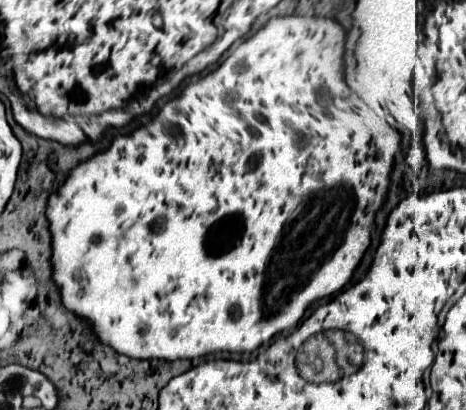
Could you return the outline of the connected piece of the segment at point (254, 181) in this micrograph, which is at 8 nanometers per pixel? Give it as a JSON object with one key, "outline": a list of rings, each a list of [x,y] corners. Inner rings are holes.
{"outline":[[[295,16],[269,20],[263,32],[245,40],[217,70],[187,86],[179,98],[167,102],[159,112],[159,120],[153,122],[155,128],[143,126],[129,136],[117,136],[109,150],[81,162],[67,178],[67,184],[57,194],[51,194],[47,220],[53,234],[53,280],[61,288],[65,308],[91,320],[93,332],[103,344],[137,360],[199,358],[221,350],[253,352],[275,334],[289,334],[311,302],[339,292],[351,280],[369,248],[373,216],[385,200],[401,134],[347,88],[341,60],[343,44],[345,30],[335,20]],[[205,80],[211,80],[211,102],[205,96]]]}

